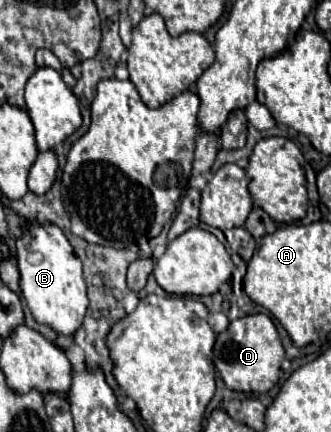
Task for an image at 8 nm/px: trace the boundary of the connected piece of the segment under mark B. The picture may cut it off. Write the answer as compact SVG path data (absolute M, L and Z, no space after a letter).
M29 222L29 228L25 228L21 240L17 240L17 262L21 272L21 292L33 318L39 324L53 328L57 334L73 336L83 324L89 300L85 294L81 260L73 254L61 228L55 224Z

